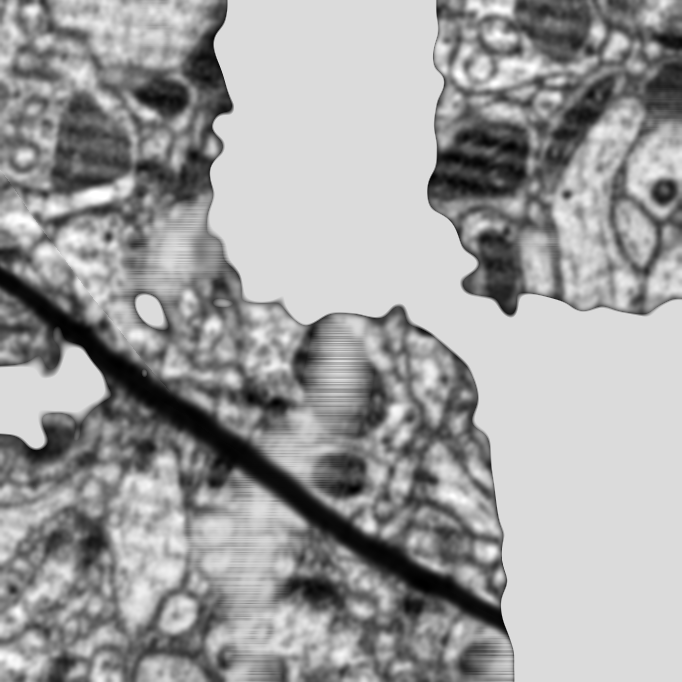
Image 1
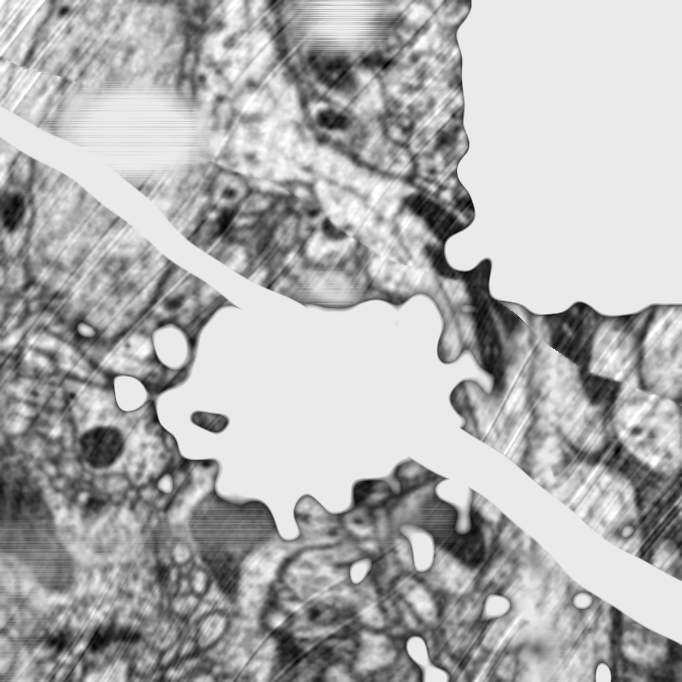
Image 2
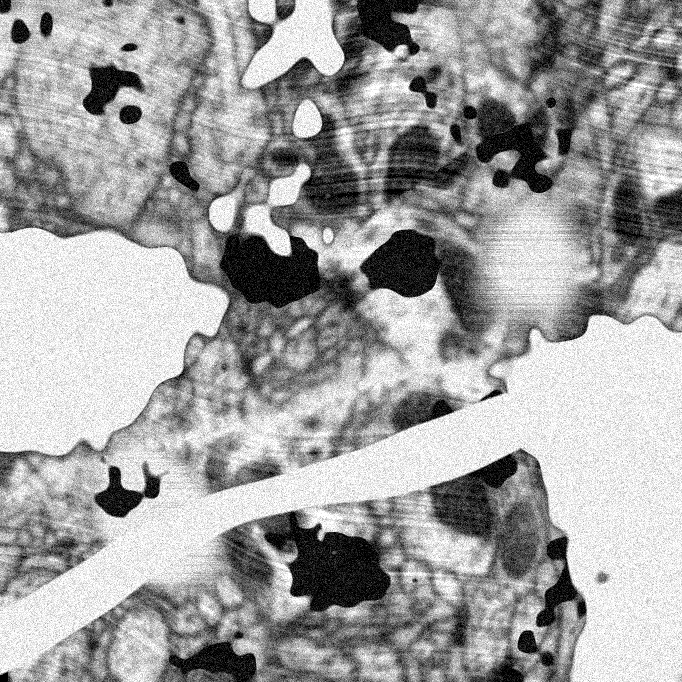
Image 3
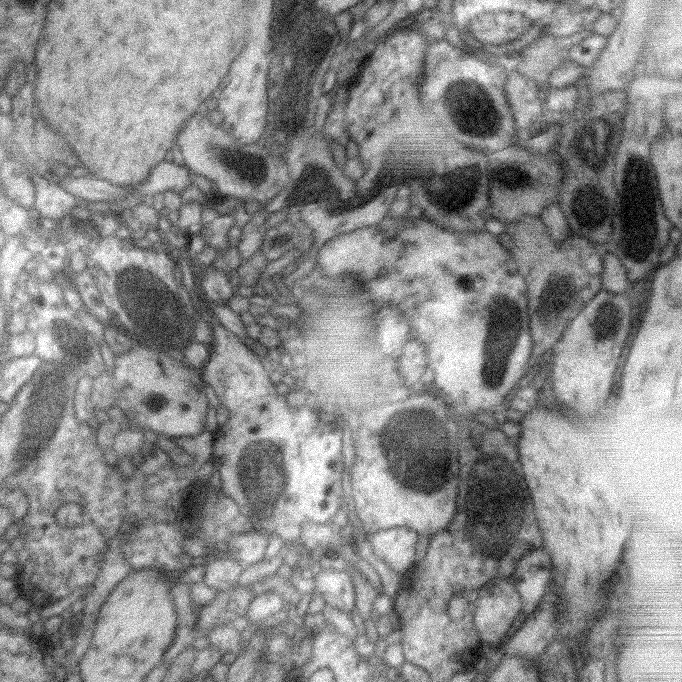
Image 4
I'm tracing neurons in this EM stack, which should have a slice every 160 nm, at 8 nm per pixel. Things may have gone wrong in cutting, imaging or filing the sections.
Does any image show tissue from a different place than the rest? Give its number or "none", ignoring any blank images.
none

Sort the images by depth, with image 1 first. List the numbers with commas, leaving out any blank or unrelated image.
1, 4, 3, 2

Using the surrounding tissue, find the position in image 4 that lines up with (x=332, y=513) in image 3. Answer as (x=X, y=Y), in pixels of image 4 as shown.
(x=331, y=477)

